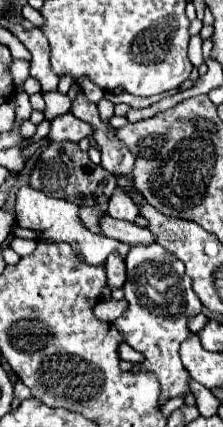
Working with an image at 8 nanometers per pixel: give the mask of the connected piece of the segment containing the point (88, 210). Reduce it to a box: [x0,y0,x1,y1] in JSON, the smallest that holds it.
[80,207,104,233]

